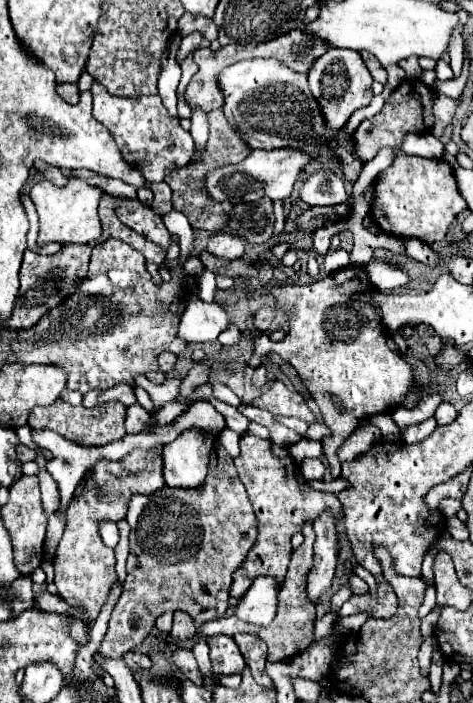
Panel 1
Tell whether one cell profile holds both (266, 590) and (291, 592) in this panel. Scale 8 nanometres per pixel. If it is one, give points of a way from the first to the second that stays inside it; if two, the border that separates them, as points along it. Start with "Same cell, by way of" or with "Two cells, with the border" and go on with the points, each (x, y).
Two cells, with the border (231, 614), (243, 622), (263, 626), (269, 625), (278, 612), (278, 593), (281, 590), (282, 581)

